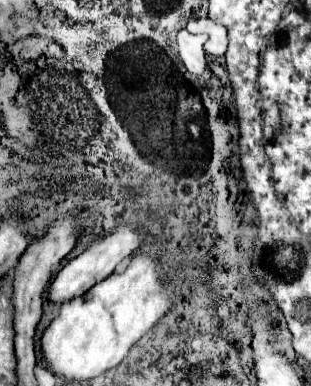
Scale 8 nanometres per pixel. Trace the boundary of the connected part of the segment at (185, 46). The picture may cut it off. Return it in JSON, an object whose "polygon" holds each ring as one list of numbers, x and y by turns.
{"polygon":[[188,30,186,32,178,32,180,58,182,58,184,66,188,68,188,72,194,74,194,76,202,76,202,72,208,68,208,64,206,64,206,52,202,48,204,42,206,42,206,38,194,36]]}

